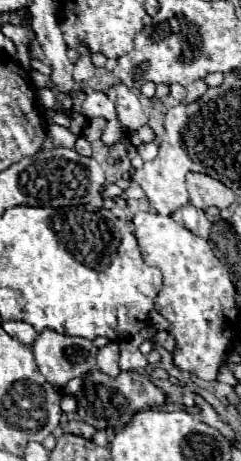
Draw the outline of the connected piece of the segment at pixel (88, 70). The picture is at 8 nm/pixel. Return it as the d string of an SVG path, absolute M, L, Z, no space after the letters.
M80 43L76 49L80 53L80 61L74 65L74 77L76 77L76 81L90 79L94 75L94 71L96 71L96 67L90 61L90 49L86 47L86 43Z

